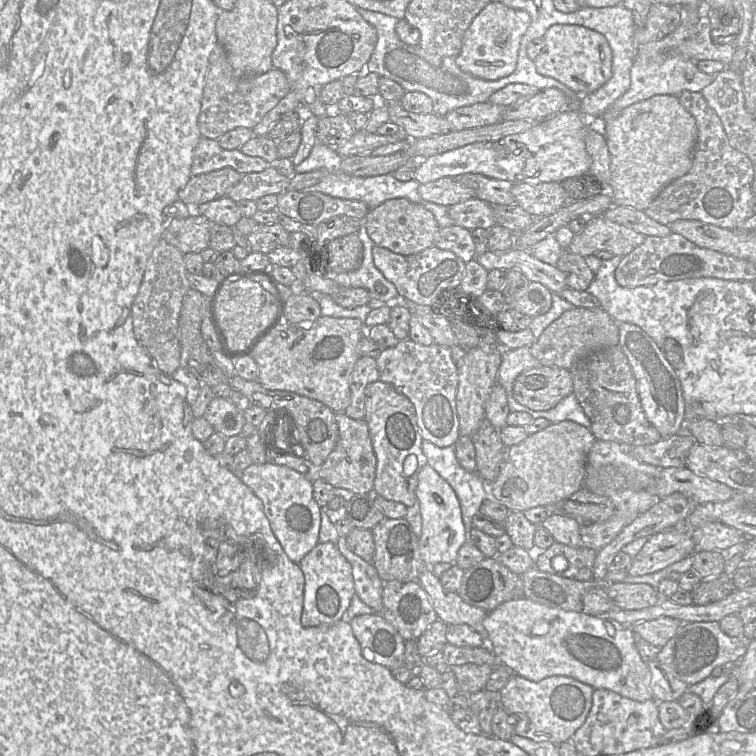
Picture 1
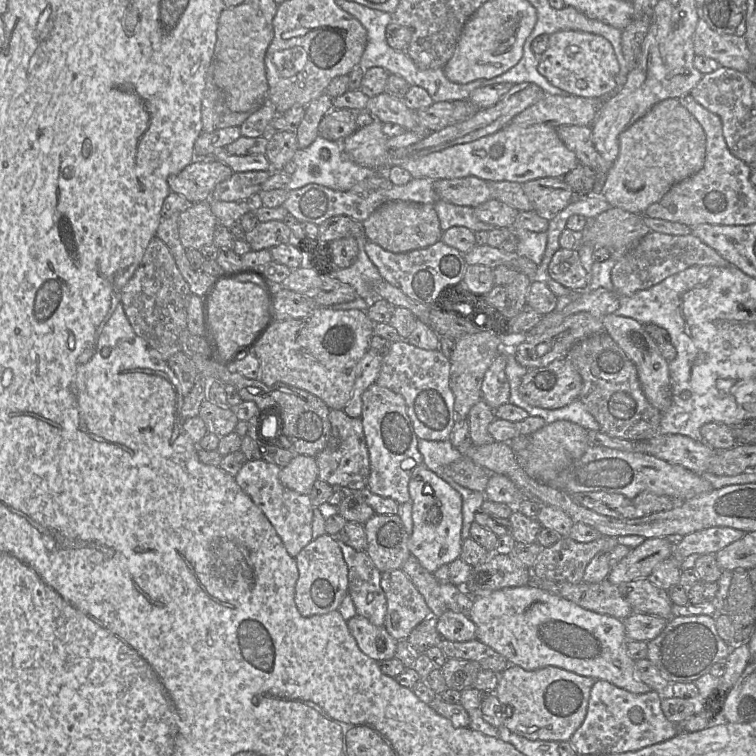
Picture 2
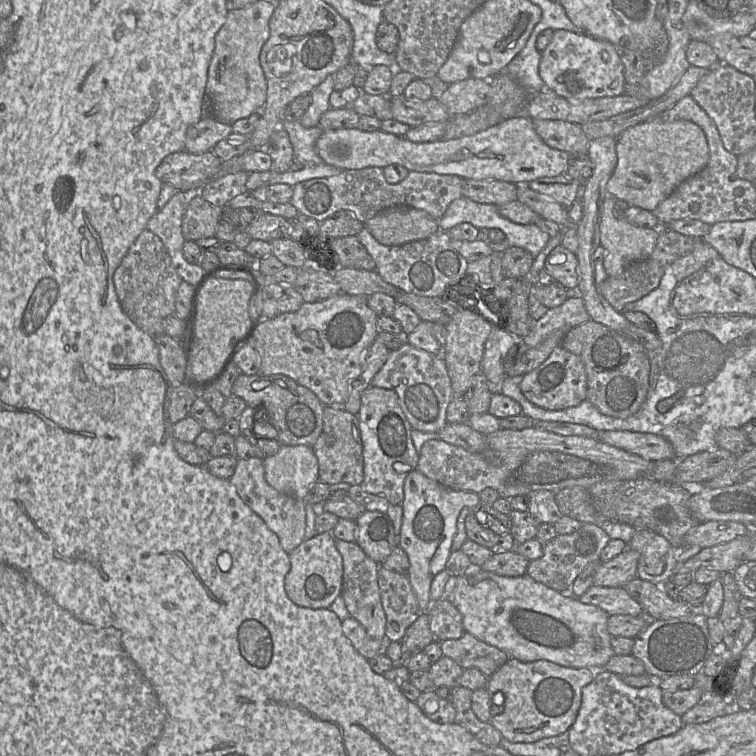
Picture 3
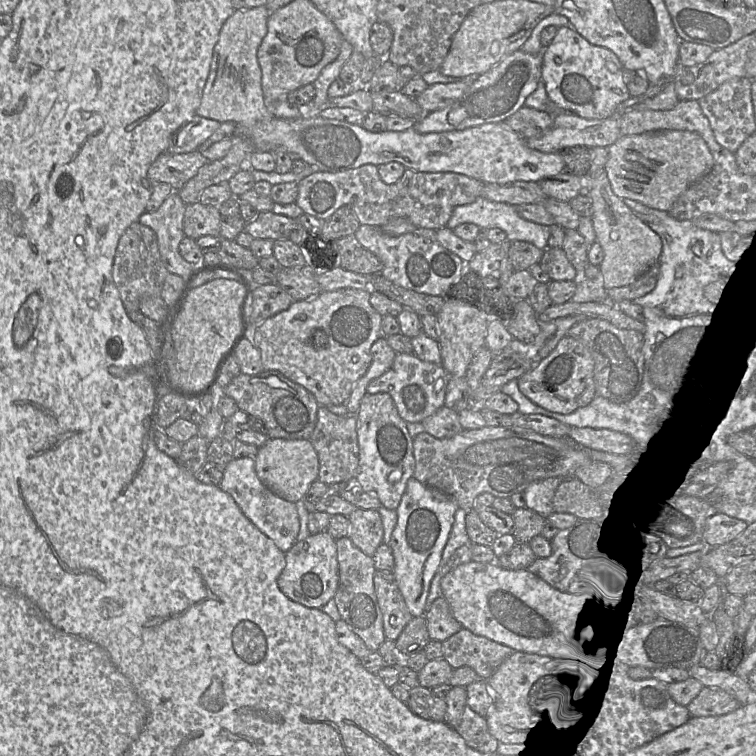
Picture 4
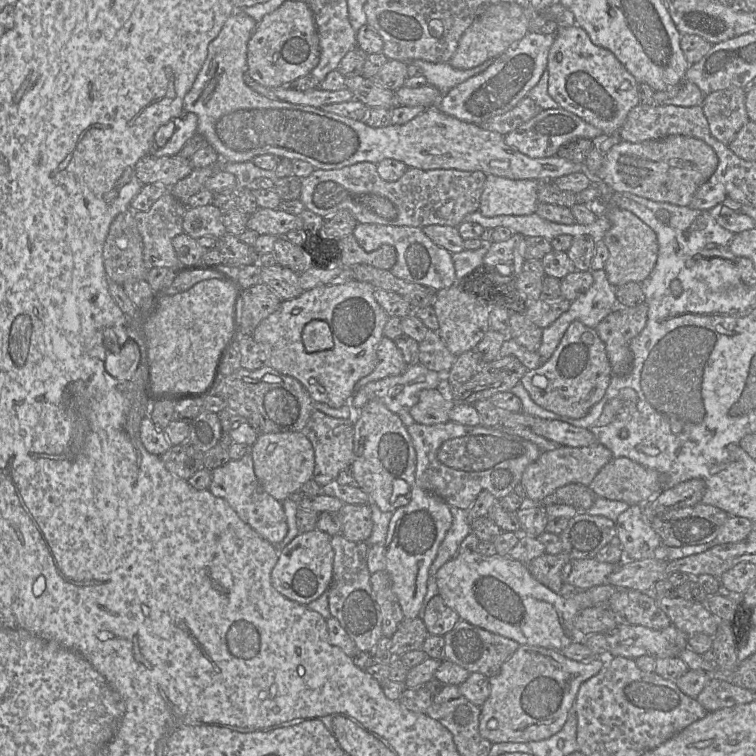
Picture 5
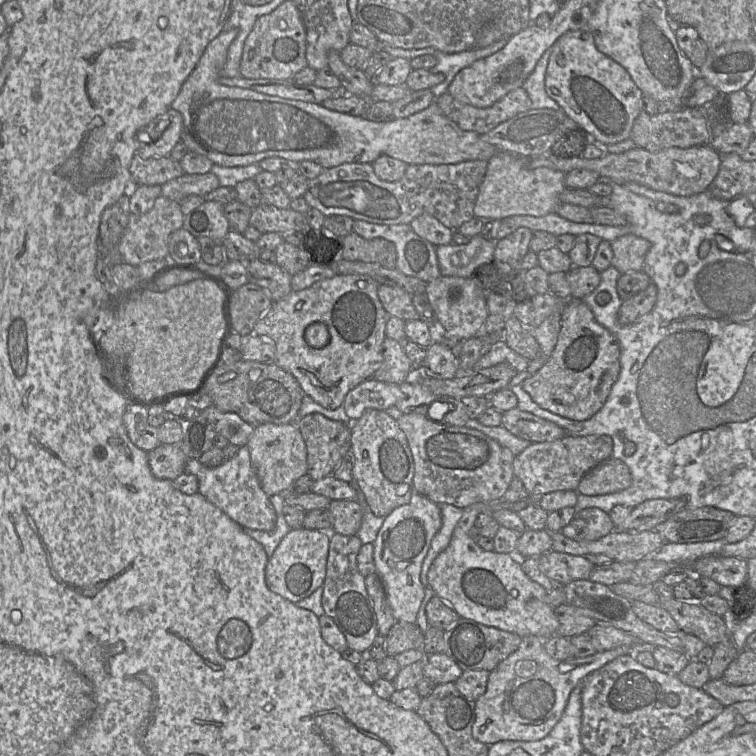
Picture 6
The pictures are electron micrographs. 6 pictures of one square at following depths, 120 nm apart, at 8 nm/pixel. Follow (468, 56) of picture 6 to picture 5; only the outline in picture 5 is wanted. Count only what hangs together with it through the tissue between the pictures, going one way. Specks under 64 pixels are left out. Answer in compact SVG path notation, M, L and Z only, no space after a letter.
M413 59L409 64L413 64L420 68L421 74L427 80L427 84L436 87L441 94L444 95L456 85L484 71L493 60L494 59L489 59L470 69L456 69L448 62L432 63L420 59Z

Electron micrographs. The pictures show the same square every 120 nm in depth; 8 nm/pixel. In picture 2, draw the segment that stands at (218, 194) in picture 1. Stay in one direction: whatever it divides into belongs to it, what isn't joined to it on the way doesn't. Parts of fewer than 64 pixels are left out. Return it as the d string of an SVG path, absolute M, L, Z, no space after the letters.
M195 158L176 175L168 177L170 191L185 197L190 204L207 202L215 187L230 178L233 171L213 158Z

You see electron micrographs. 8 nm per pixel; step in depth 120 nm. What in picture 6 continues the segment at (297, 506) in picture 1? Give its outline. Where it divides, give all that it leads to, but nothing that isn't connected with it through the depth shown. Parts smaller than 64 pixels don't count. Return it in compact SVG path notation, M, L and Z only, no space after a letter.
M239 447L237 454L216 468L203 466L199 460L189 459L185 472L196 476L198 493L214 504L242 528L272 531L276 525L276 512L269 497L260 486L258 477L251 465L249 450Z

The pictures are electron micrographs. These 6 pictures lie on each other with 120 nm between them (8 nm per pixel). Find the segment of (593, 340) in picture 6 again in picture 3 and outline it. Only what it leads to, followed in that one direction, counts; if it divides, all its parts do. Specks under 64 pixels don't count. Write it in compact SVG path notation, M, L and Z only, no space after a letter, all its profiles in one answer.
M557 346L536 369L523 375L520 383L523 395L531 403L548 410L563 410L587 399L587 377L583 362L574 353Z

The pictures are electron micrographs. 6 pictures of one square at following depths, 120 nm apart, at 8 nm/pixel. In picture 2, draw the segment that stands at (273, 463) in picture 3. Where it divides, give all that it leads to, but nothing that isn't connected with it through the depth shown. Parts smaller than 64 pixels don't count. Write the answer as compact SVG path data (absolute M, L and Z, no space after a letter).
M295 455L279 472L280 482L288 489L308 495L318 479L315 457Z

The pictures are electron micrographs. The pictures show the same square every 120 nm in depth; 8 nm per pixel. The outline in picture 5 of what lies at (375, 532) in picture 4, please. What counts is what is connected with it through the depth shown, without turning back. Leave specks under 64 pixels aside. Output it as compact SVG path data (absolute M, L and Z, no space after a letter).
M344 504L338 512L341 533L353 542L366 542L373 529L372 512L369 504Z

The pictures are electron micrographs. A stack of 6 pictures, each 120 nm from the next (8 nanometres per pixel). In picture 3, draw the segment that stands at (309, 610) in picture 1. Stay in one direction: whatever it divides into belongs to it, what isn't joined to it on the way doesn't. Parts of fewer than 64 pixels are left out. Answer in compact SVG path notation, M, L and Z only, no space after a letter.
M331 532L316 534L304 540L289 553L290 569L284 579L288 598L298 606L319 609L329 608L341 594L343 582L342 556L335 546Z

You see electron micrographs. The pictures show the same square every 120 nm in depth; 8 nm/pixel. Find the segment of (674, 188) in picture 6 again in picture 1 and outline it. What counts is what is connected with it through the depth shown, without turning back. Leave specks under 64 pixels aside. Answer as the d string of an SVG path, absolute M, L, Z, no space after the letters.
M655 95L623 109L605 122L611 177L607 191L614 206L644 211L660 191L689 172L698 138L695 118L676 95Z

